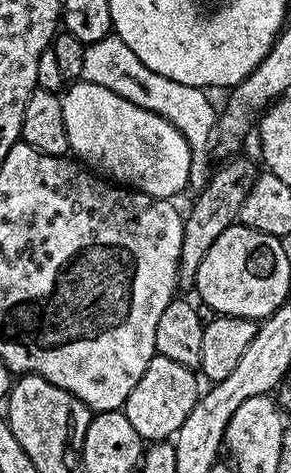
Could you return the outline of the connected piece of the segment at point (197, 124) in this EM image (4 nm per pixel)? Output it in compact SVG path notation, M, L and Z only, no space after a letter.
M116 33L86 46L81 79L86 83L103 85L103 89L111 89L111 93L119 93L119 97L127 97L127 101L139 105L139 109L147 109L171 121L171 125L175 125L175 129L183 133L191 149L191 173L185 191L196 193L205 188L211 174L209 150L213 143L215 147L215 132L219 127L219 111L216 106L213 108L208 90L171 81L171 77L163 77L163 73L147 69L147 65L143 65L143 61L139 61L139 57L135 57L135 53L127 49L125 42Z

